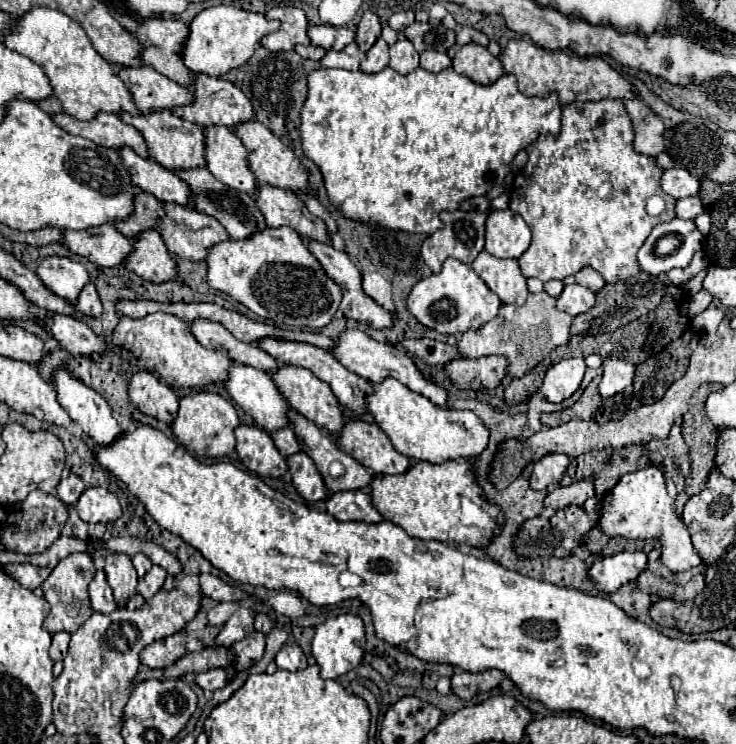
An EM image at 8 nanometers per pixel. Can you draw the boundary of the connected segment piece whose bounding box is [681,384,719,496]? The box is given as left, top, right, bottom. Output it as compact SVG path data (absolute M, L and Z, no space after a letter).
M703 384L701 388L695 390L689 412L683 416L683 440L689 446L689 462L691 462L691 472L685 478L685 488L683 492L687 496L699 494L707 486L707 476L709 470L713 468L713 458L715 458L715 442L719 430L715 424L707 418L705 412L705 400L707 396L717 390L717 386Z

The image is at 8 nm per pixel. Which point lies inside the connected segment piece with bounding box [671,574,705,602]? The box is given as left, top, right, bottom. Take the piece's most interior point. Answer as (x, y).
(697, 583)

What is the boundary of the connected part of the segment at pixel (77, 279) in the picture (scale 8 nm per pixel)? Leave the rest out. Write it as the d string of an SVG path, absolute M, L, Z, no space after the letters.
M67 256L45 258L37 268L37 276L53 294L65 298L71 304L77 302L81 288L89 282L85 266Z

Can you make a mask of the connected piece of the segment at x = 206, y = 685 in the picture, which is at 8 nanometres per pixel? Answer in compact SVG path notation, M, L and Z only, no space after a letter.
M213 668L207 672L201 672L195 676L195 682L203 688L203 690L219 690L227 684L227 672L223 668Z

